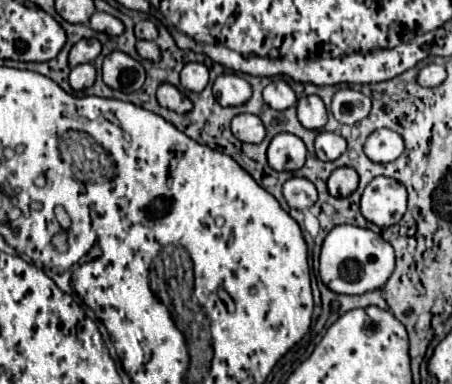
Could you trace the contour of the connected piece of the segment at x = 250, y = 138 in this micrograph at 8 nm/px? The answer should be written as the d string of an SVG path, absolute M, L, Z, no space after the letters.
M238 114L232 120L232 134L242 140L242 142L250 142L250 144L260 144L266 136L264 124L258 116L254 114Z

